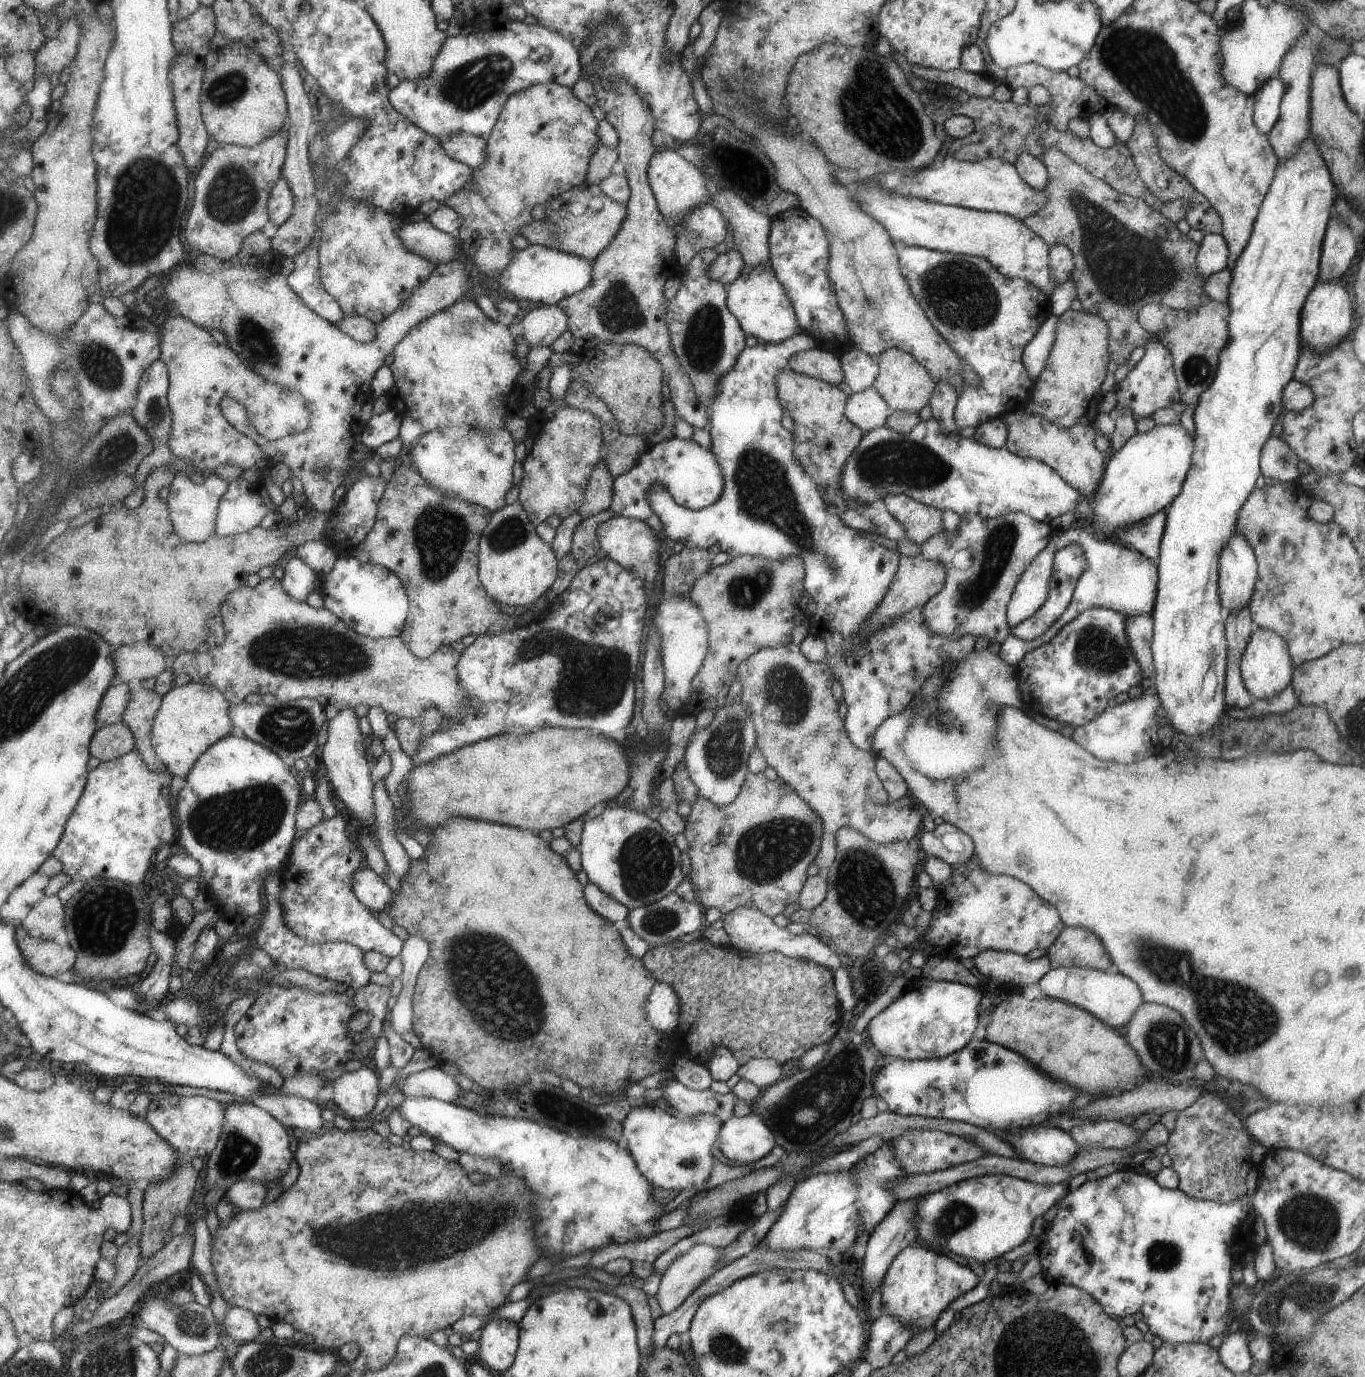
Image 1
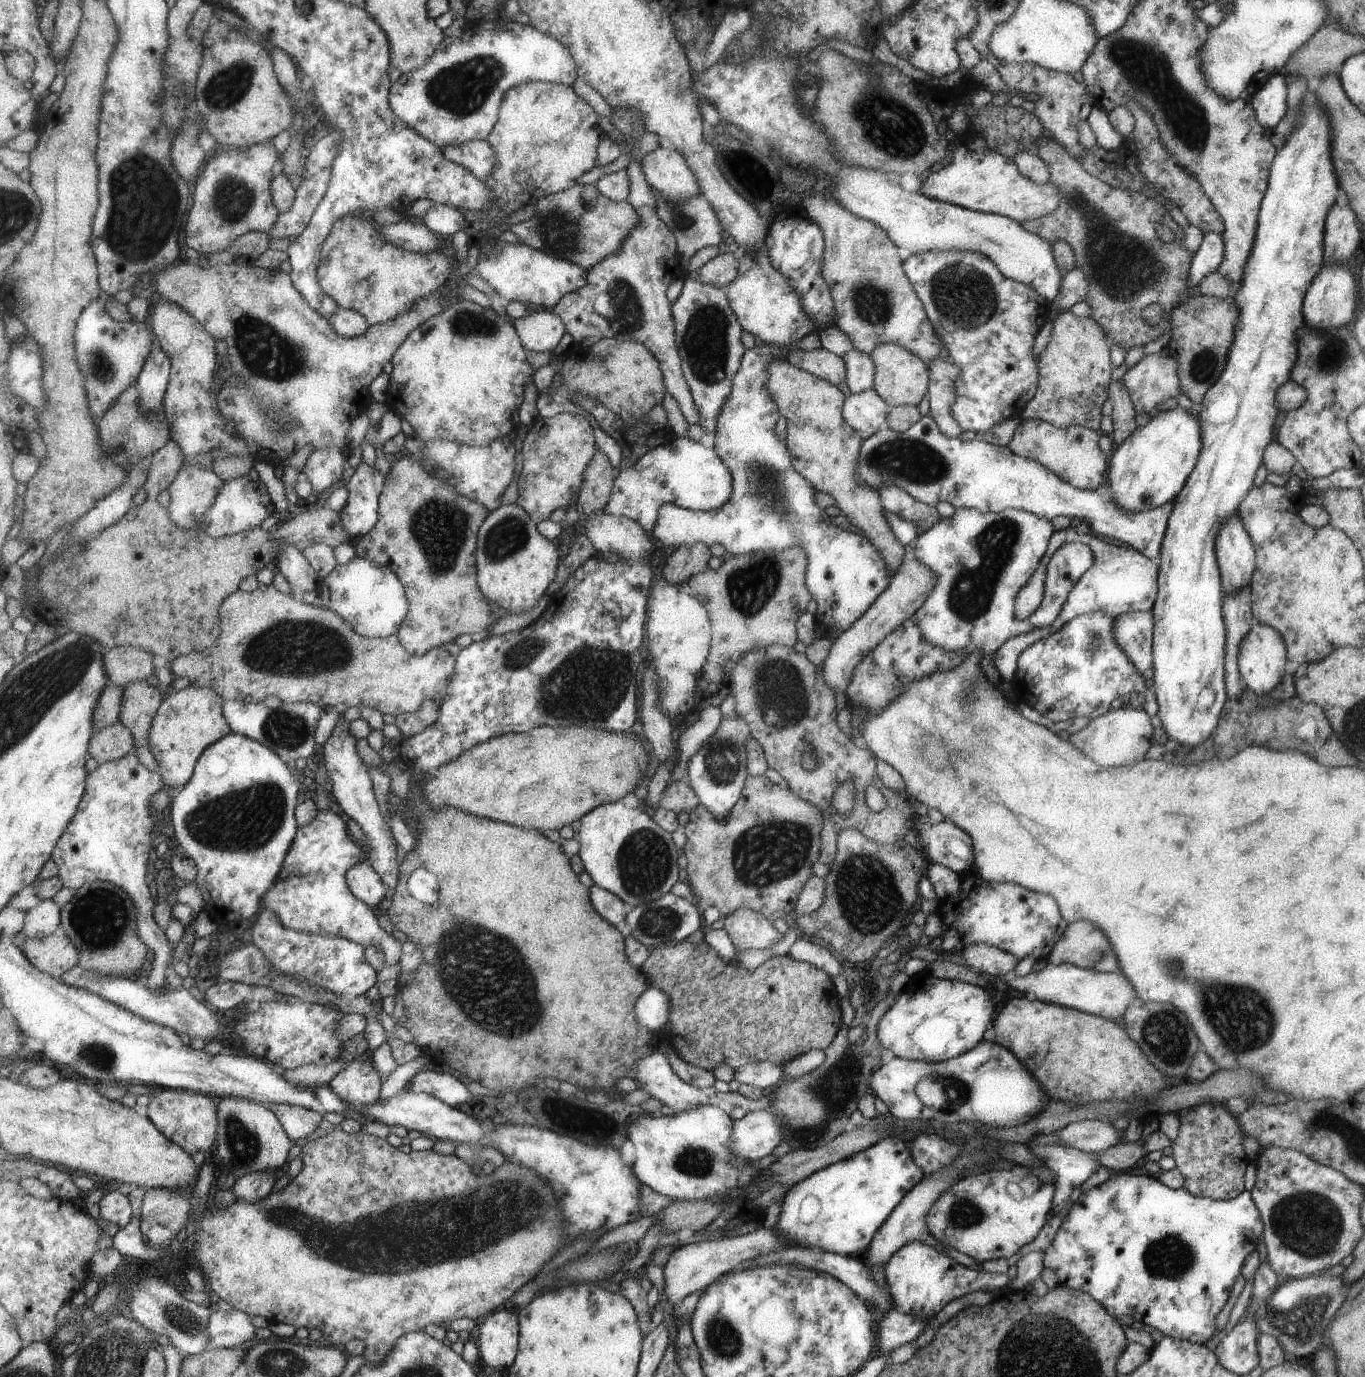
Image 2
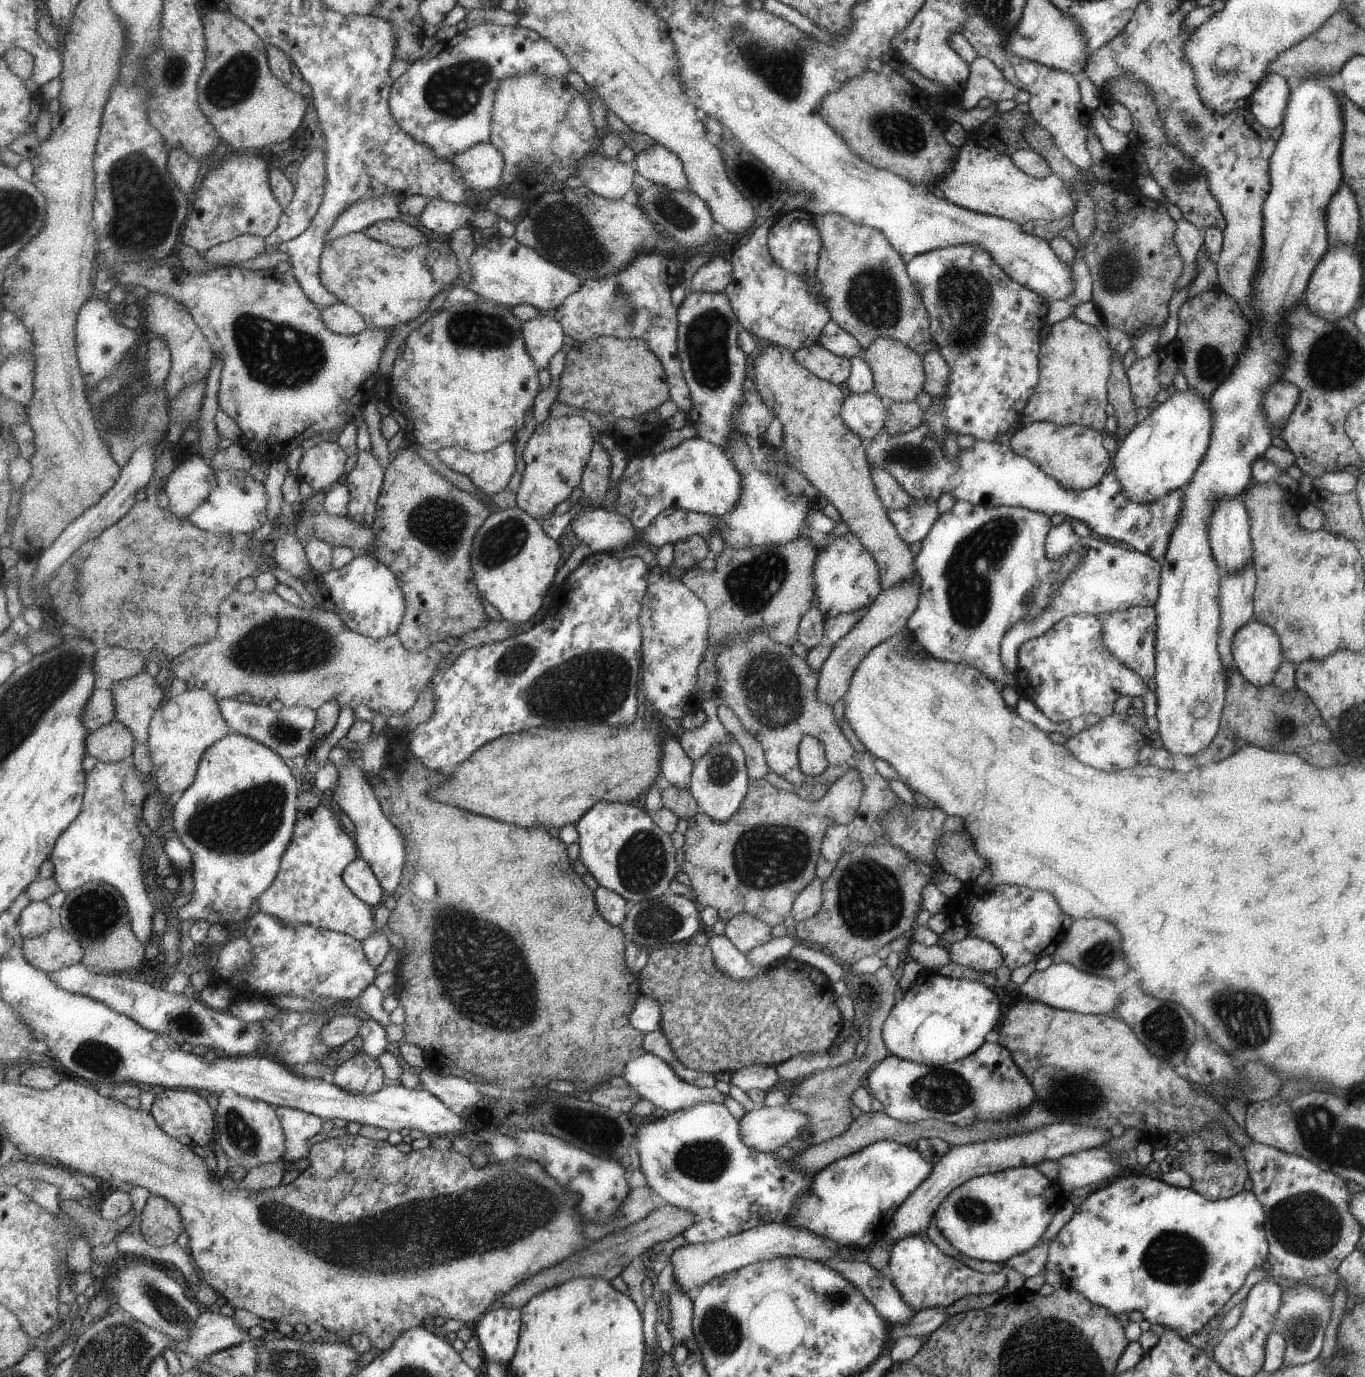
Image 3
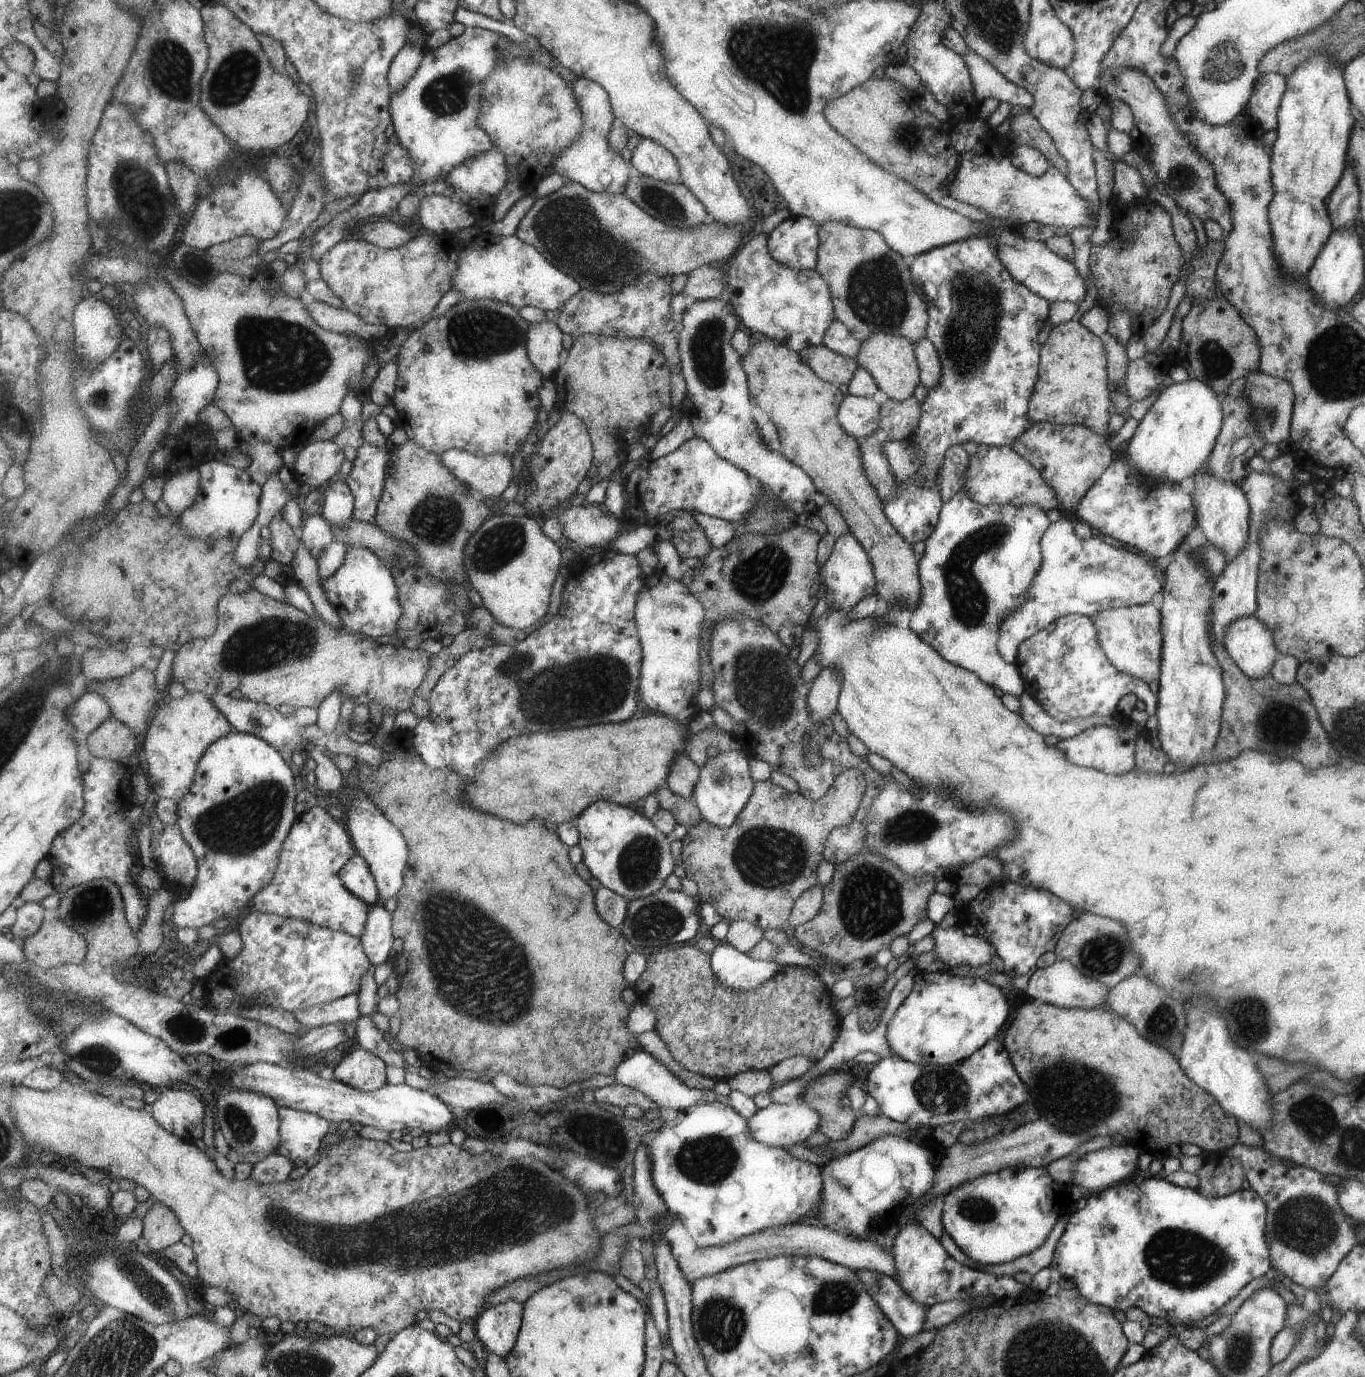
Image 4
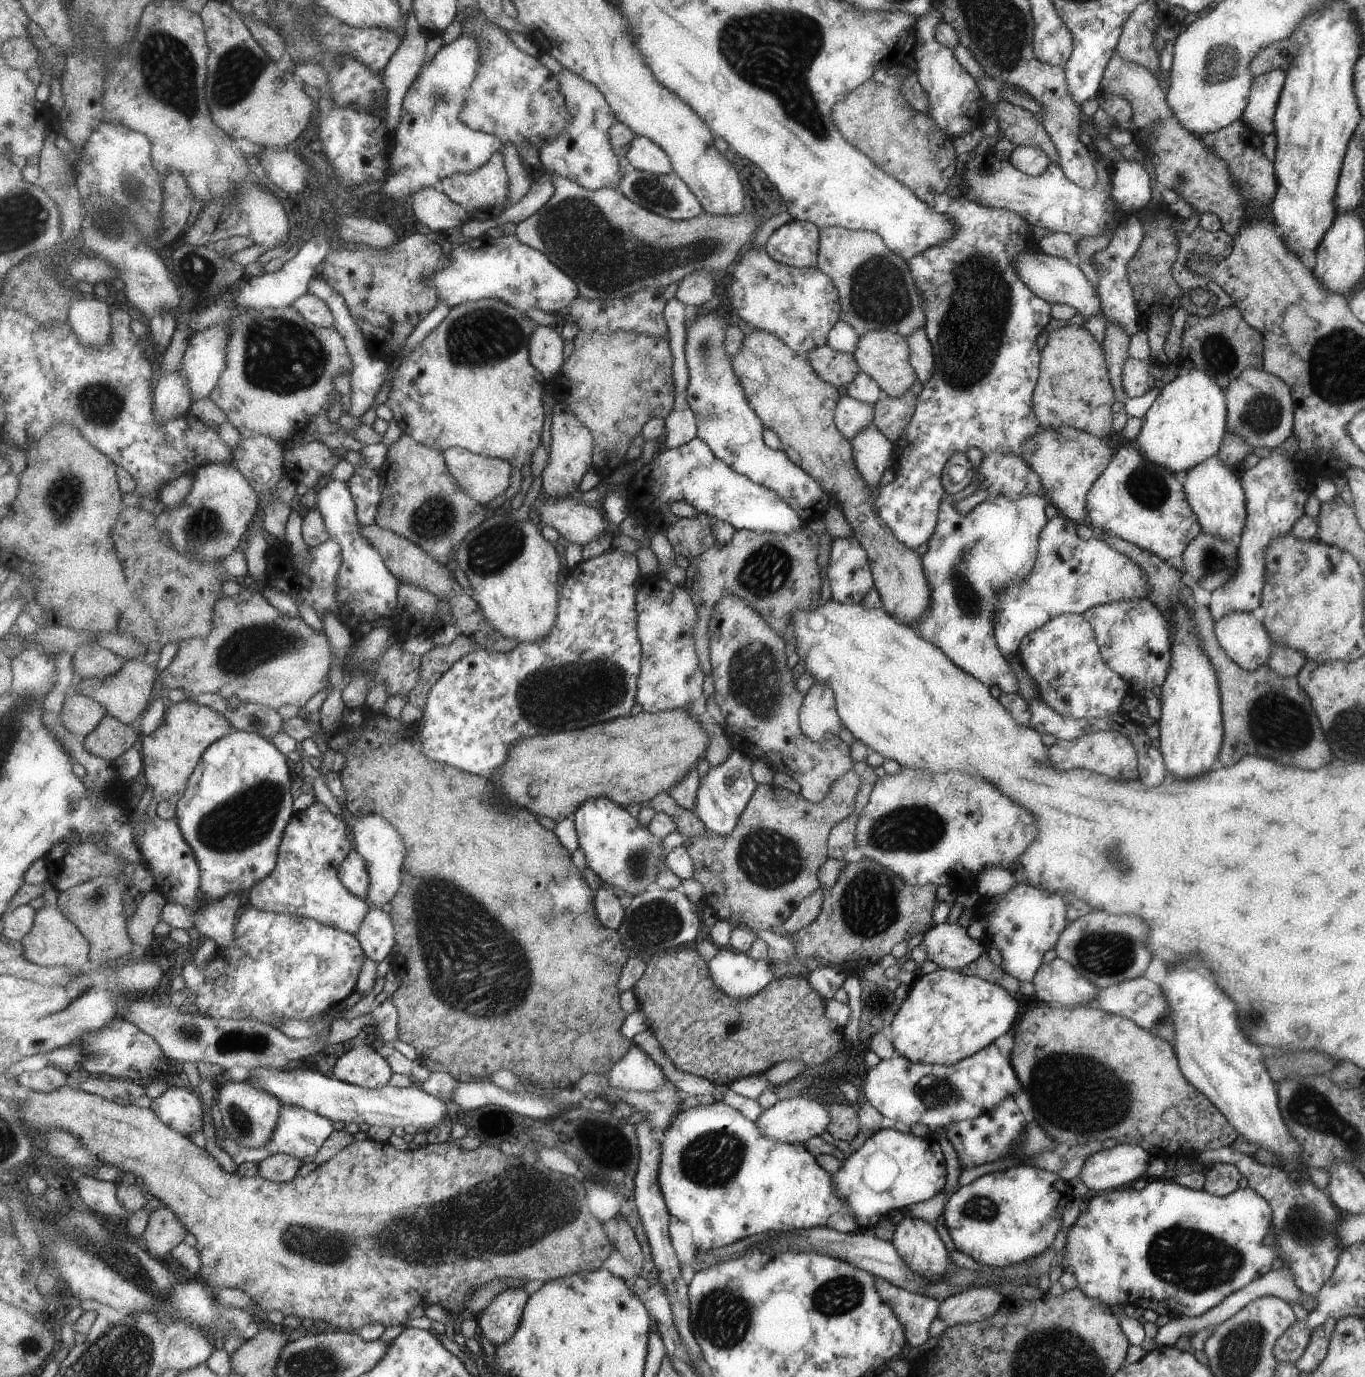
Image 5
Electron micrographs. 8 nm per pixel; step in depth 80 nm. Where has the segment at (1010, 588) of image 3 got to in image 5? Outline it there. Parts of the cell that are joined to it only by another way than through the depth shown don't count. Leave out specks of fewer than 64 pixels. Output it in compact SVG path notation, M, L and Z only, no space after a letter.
M973 478L965 488L947 495L940 502L936 531L929 537L928 549L923 554L924 575L931 589L931 600L928 609L925 609L916 620L914 628L926 641L940 648L957 668L969 673L969 676L981 681L987 687L997 686L1001 693L1019 694L1018 678L996 647L993 612L998 597L1010 585L1019 583L1025 575L1028 575L1033 563L1036 562L1038 536L1047 524L1043 511L1047 499L1029 495L1009 500L1006 496L997 495L974 506L969 512L959 512L954 503L971 495L976 488L977 482Z

